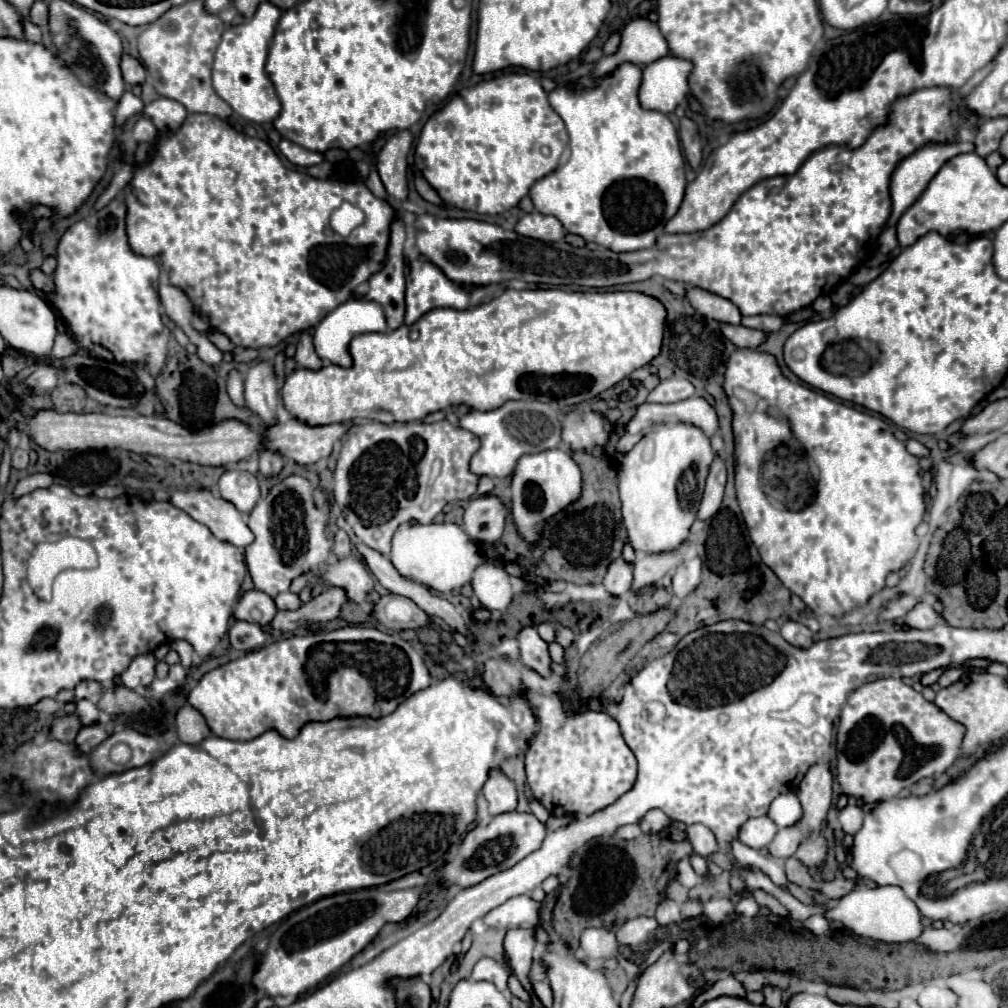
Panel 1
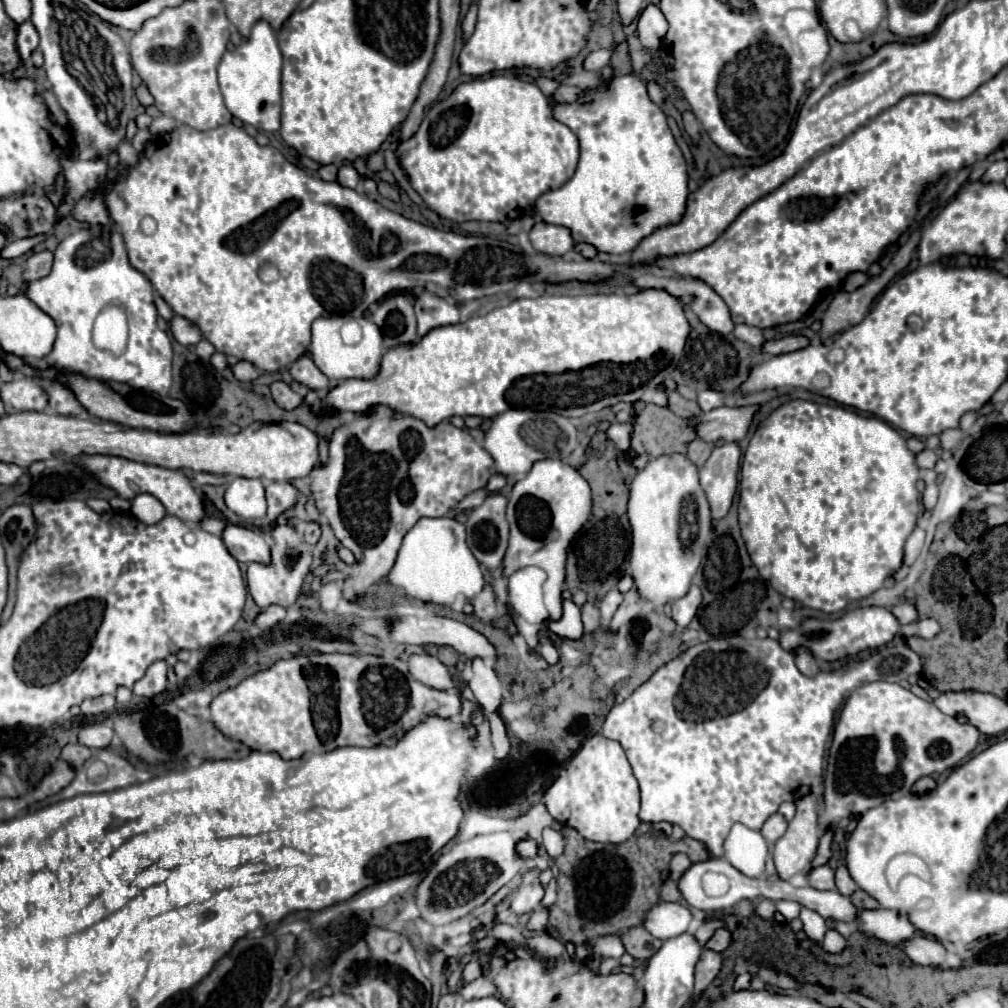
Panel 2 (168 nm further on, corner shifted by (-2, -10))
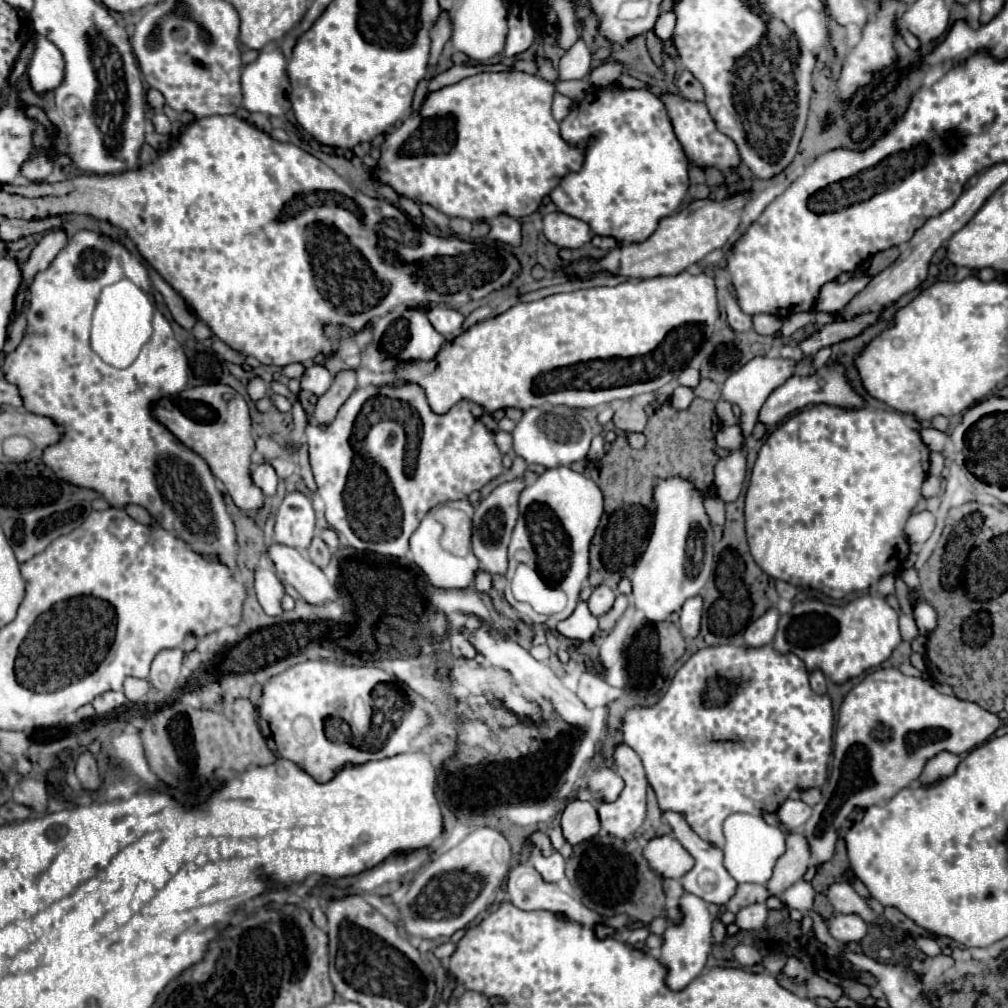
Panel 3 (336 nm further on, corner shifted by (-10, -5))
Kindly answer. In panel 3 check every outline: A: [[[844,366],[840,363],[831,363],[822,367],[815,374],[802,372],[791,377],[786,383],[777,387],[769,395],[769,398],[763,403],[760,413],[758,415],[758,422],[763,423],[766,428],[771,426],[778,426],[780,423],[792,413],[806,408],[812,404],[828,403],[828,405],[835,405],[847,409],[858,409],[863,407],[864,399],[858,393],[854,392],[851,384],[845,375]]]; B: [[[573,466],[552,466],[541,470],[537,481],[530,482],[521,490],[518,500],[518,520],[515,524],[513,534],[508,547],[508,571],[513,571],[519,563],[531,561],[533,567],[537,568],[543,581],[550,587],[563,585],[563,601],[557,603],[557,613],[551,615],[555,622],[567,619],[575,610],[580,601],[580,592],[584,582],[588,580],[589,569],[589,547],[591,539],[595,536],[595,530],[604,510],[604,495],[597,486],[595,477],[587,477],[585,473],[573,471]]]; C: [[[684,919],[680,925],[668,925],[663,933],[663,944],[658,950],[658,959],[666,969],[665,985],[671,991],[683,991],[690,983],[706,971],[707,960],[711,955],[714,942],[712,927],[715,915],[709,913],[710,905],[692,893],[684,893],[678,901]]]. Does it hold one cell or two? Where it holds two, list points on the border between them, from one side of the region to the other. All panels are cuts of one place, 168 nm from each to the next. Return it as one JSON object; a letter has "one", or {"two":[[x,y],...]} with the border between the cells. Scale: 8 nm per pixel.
{"A":"one","B":"one","C":"one"}

